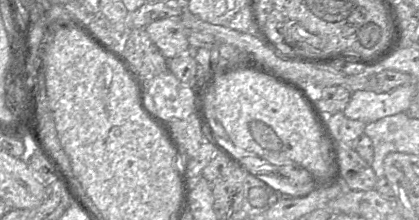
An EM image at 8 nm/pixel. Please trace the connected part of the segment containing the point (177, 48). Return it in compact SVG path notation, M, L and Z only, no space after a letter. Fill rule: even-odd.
M180 17L154 21L145 30L167 60L180 54L192 53L188 35L194 30L186 28Z

